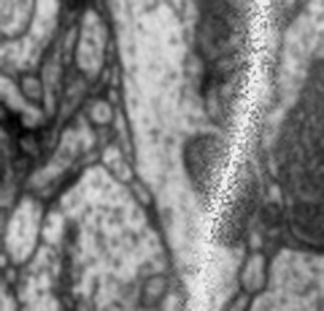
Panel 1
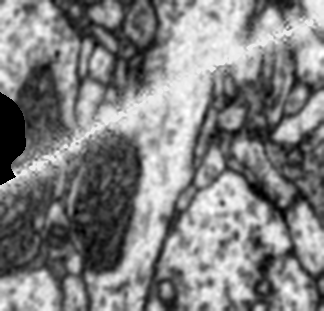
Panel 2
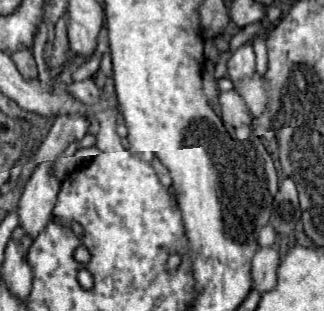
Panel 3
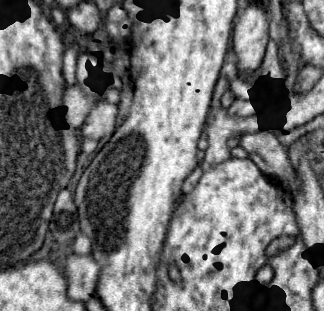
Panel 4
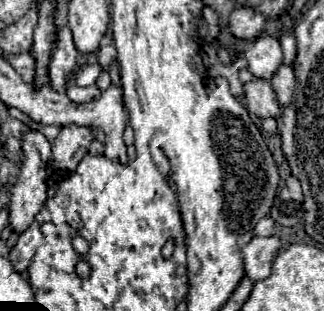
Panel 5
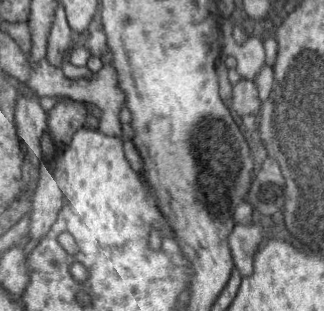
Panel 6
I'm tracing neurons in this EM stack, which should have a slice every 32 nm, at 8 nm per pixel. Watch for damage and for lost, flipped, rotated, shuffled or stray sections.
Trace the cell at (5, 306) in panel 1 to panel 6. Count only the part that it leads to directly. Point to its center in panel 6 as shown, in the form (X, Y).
(12, 270)

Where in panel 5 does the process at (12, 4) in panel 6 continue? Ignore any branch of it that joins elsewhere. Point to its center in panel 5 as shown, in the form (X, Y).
(17, 39)

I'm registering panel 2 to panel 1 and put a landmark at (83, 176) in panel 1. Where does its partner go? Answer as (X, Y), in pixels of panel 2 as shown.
(243, 185)

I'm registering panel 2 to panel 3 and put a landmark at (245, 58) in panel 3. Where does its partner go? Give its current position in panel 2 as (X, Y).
(98, 62)

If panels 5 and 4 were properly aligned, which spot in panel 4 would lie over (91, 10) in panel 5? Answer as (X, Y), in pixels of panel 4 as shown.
(249, 27)

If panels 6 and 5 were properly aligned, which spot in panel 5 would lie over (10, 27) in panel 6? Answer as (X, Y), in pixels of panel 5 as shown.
(11, 57)

